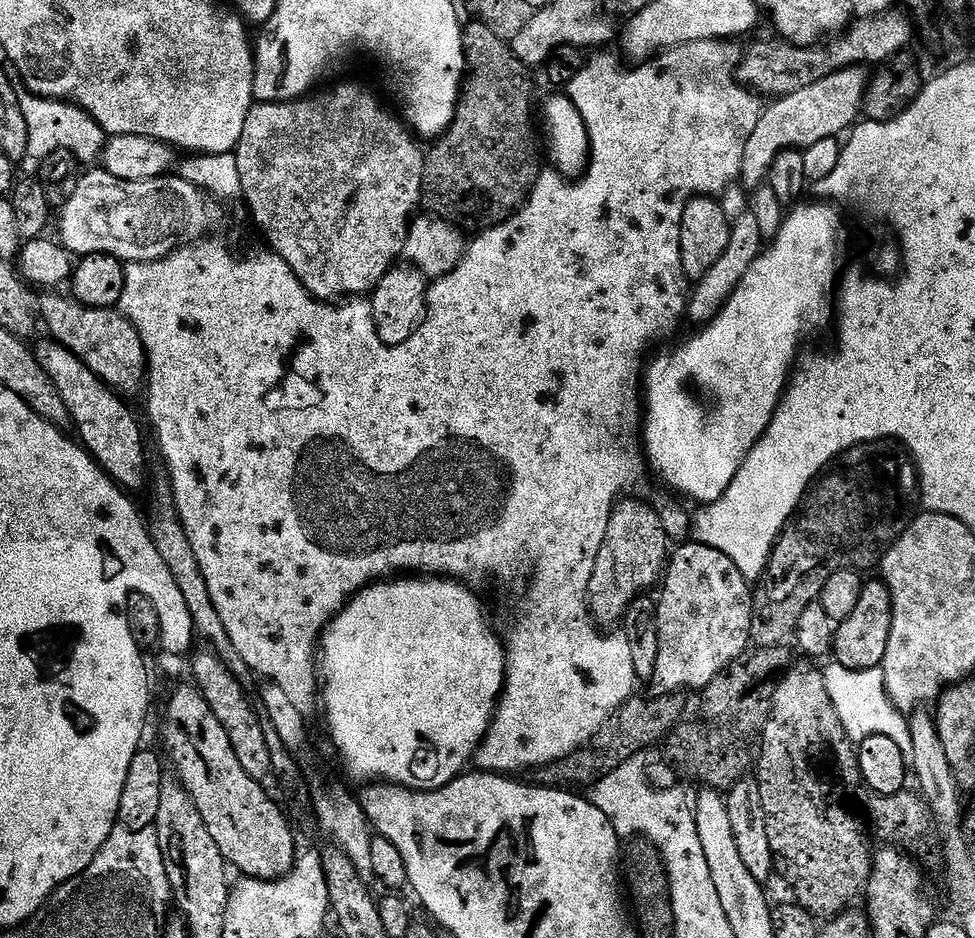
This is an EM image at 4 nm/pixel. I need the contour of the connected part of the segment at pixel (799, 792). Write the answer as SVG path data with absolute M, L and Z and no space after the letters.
M804 664L793 666L779 677L780 685L776 688L776 693L771 693L772 712L769 720L765 724L763 733L752 735L748 739L748 749L751 759L756 760L754 764L754 779L758 782L758 790L762 790L762 810L766 810L766 834L770 838L770 850L772 851L772 863L778 876L781 876L786 883L792 887L795 903L801 904L811 916L817 918L831 918L839 916L853 903L852 900L863 893L864 887L868 885L868 879L872 873L872 858L874 847L872 840L868 837L868 828L864 825L864 820L860 817L860 788L862 792L862 781L860 778L860 758L858 748L854 741L846 734L842 726L842 718L838 718L838 710L834 710L834 702L830 702L830 694L826 694L826 682L824 673L818 667L811 668Z

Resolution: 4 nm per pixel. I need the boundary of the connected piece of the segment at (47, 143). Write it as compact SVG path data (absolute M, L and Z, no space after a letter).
M20 92L22 114L26 114L28 127L28 156L40 162L56 150L72 151L80 162L101 159L101 153L106 143L106 134L102 126L85 112L83 108L62 100L49 100L47 96L35 96L33 92Z

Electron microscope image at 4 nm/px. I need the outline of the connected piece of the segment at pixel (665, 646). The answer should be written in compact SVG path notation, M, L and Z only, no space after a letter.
M695 542L671 553L662 577L663 588L664 593L655 605L658 662L650 687L661 696L681 694L687 688L703 690L743 652L749 651L753 589L742 570L738 570L722 550Z

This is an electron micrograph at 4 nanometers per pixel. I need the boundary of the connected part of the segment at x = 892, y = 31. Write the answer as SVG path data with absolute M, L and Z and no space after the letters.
M893 10L857 19L839 38L829 39L810 48L799 48L783 38L764 40L761 44L750 45L748 53L741 60L739 57L734 75L749 92L755 92L761 97L789 96L794 94L794 90L802 90L802 86L814 86L814 82L840 72L843 68L868 64L879 66L891 60L897 52L905 51L907 44L904 43L911 38L912 32L914 24L909 13Z

